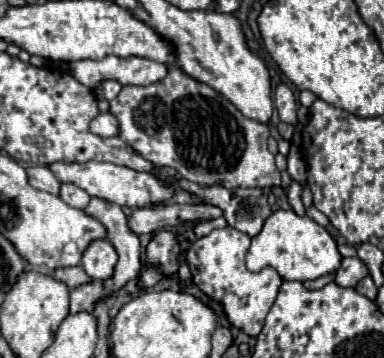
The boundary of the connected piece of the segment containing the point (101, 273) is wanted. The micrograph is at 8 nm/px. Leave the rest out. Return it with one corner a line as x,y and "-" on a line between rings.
95,240
83,254
81,266
93,280
109,280
115,272
115,264
119,260
117,250
109,240

